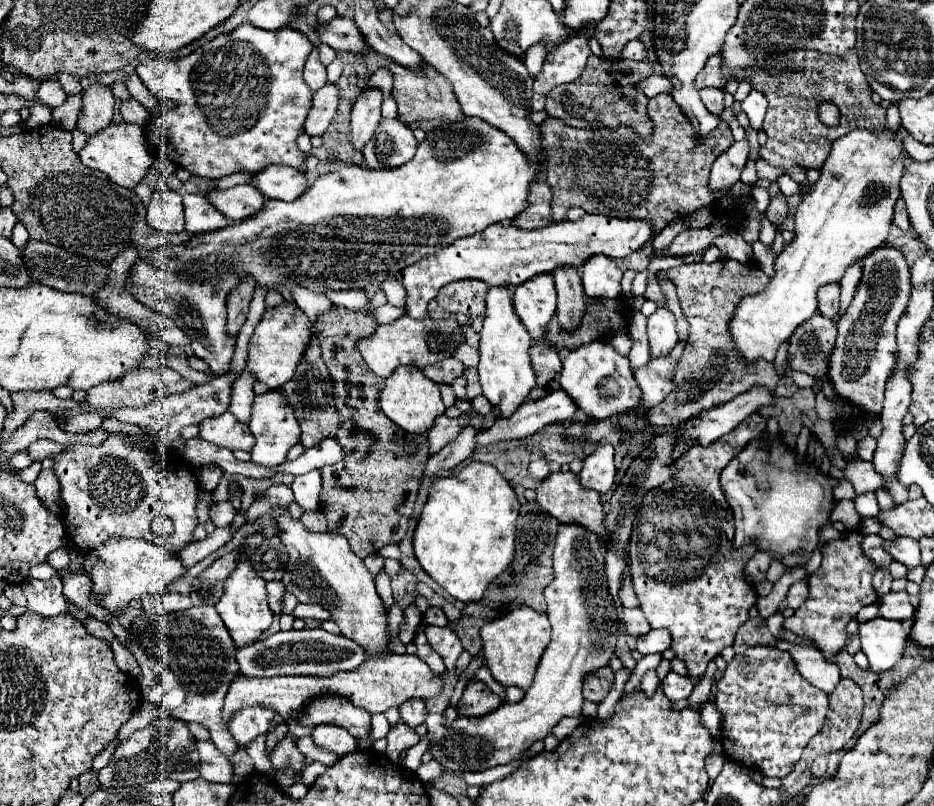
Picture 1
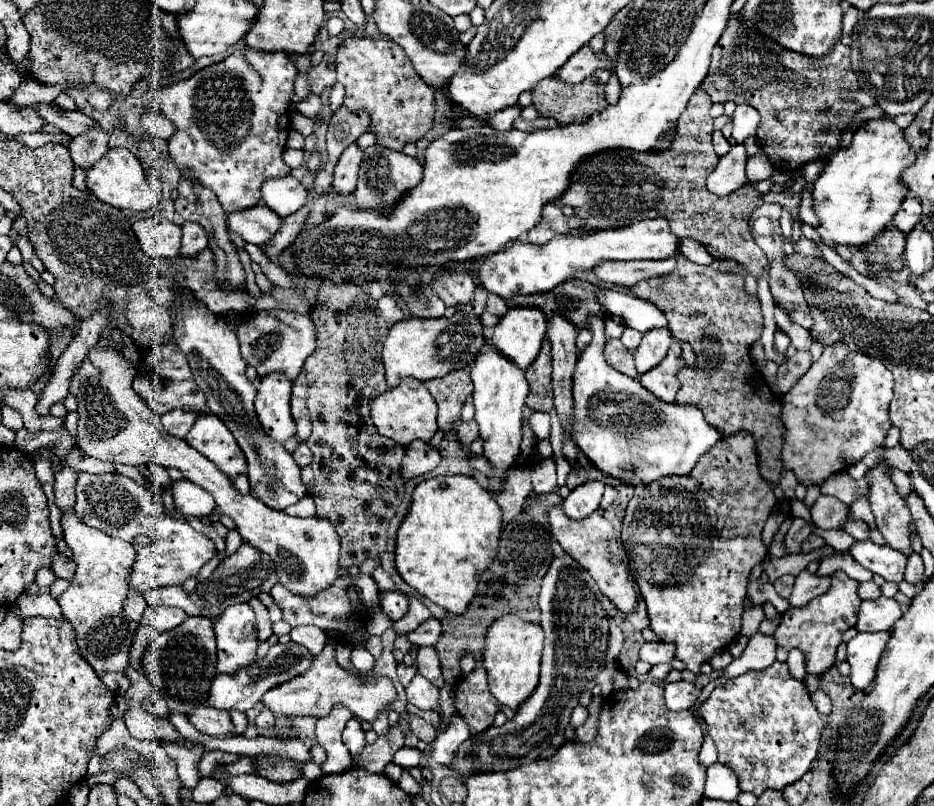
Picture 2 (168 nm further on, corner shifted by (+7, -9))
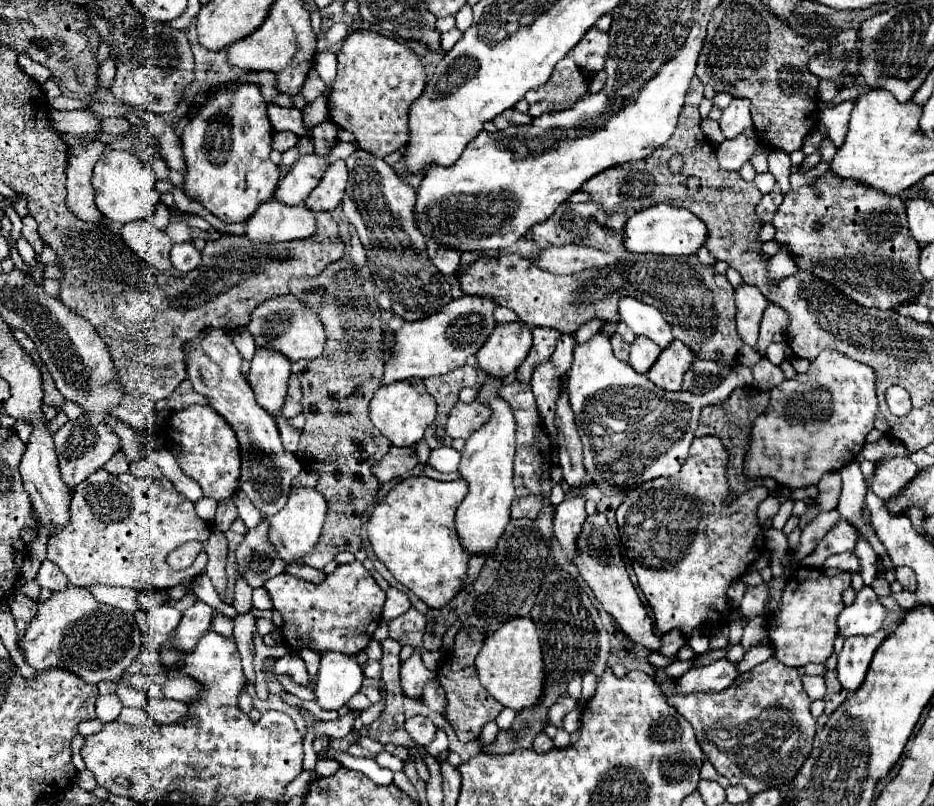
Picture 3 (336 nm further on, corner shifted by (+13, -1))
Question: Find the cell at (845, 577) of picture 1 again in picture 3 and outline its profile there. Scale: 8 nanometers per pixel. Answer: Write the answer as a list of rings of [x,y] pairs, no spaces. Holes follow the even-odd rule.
[[[803,567],[791,573],[787,587],[783,591],[783,597],[781,597],[779,609],[767,617],[767,635],[775,649],[773,653],[781,663],[785,663],[787,667],[803,667],[807,663],[825,663],[829,659],[829,655],[833,653],[833,641],[837,637],[837,617],[845,607],[841,595],[849,585],[851,585],[849,573],[825,577],[817,569],[803,569]]]

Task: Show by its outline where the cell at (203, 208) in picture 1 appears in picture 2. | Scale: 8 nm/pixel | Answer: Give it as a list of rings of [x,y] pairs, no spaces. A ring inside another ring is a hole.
[[[185,223],[183,225],[183,241],[179,255],[183,259],[197,259],[199,251],[207,247],[207,233],[197,223]]]

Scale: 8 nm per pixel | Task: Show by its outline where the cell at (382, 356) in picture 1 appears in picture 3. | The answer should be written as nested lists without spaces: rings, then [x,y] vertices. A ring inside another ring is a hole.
[[[463,295],[447,303],[439,313],[433,313],[425,319],[405,323],[399,331],[393,333],[391,355],[385,363],[383,383],[393,383],[409,377],[435,377],[445,375],[461,365],[465,365],[467,357],[475,355],[485,343],[487,335],[497,325],[493,319],[495,303],[487,297]]]

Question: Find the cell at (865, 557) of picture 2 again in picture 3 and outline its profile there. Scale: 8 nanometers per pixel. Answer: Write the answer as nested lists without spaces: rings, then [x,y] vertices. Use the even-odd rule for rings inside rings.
[[[841,519],[841,521],[825,535],[825,539],[821,539],[821,543],[815,547],[815,551],[803,559],[803,567],[819,569],[829,555],[853,551],[855,545],[857,545],[857,539],[859,539],[859,531],[857,531],[849,521]]]

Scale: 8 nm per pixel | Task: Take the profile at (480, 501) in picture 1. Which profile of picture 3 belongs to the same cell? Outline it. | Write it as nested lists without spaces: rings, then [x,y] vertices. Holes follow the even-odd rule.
[[[425,475],[399,481],[375,507],[367,535],[375,555],[391,575],[411,589],[423,603],[443,609],[463,587],[469,569],[469,551],[461,545],[455,529],[455,511],[467,495],[463,479],[435,481]]]

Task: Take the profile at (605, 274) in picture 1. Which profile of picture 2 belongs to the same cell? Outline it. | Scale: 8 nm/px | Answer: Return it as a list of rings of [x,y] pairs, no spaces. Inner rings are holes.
[[[601,289],[599,301],[607,309],[607,313],[621,317],[627,327],[639,333],[647,333],[651,329],[669,329],[663,311],[659,311],[659,307],[649,301],[613,289]]]

